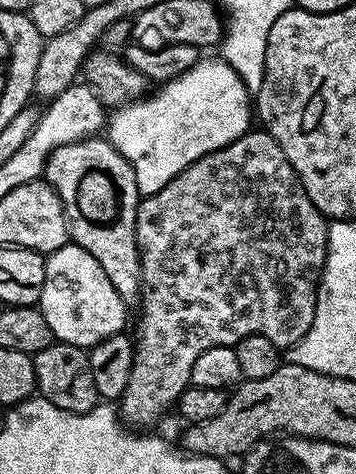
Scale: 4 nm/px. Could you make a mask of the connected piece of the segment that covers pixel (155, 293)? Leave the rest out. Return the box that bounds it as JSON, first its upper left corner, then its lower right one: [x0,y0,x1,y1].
[117,129,328,429]

